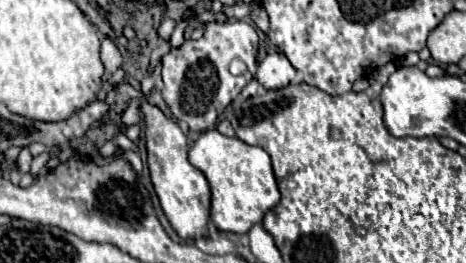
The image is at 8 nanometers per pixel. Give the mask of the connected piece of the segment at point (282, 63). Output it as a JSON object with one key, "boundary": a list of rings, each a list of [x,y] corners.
{"boundary":[[[272,52],[268,54],[260,64],[258,64],[258,82],[266,88],[266,90],[274,90],[274,88],[282,88],[286,86],[292,78],[294,78],[296,70],[292,68],[292,64],[288,62],[288,58],[284,54]]]}

